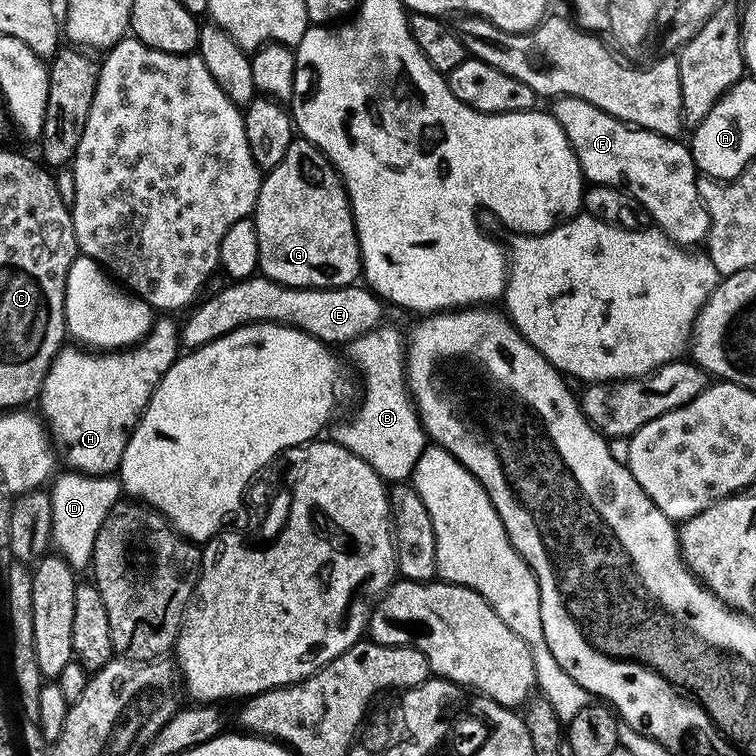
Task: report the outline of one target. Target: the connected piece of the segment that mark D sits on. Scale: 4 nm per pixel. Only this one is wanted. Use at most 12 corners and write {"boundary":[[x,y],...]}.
{"boundary":[[65,471],[51,483],[55,551],[91,565],[119,479]]}

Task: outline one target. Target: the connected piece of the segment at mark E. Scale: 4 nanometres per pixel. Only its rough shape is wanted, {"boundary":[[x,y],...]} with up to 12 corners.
{"boundary":[[257,274],[205,295],[182,320],[185,349],[247,324],[289,324],[347,346],[381,327],[359,283],[287,288]]}

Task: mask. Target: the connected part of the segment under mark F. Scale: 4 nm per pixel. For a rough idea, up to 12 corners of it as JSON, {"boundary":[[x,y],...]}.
{"boundary":[[553,99],[589,185],[630,193],[675,244],[707,241],[687,143]]}

